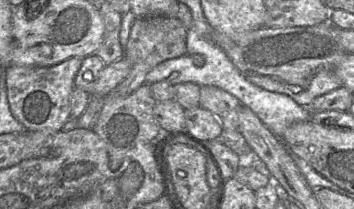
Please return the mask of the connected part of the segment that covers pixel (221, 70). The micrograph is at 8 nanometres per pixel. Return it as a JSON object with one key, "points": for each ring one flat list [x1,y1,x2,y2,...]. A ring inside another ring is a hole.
{"points":[[194,29,187,31,185,55,166,60,147,73,148,84,160,81,167,81,172,86,182,82,193,82,199,86,216,86,225,90,236,97,241,105,250,108,280,139,291,124,311,119,309,109,299,105,286,94,267,91,247,80,221,48,200,36]]}

